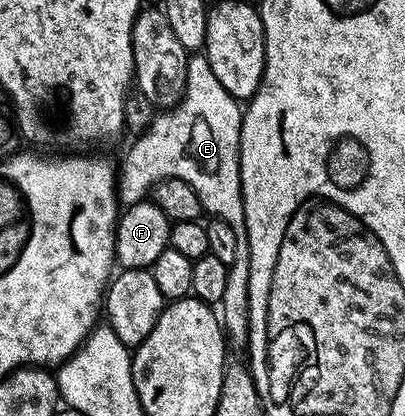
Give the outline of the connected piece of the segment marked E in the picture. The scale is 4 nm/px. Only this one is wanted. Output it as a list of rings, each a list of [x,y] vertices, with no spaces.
[[[204,54],[190,55],[184,98],[174,108],[158,111],[146,132],[132,141],[125,161],[119,164],[117,198],[125,206],[137,204],[152,193],[160,180],[179,178],[199,194],[201,207],[210,217],[227,222],[235,230],[235,262],[229,265],[219,319],[228,343],[244,349],[249,343],[247,278],[251,266],[239,170],[242,115],[242,105],[223,90],[219,78],[215,78],[215,70],[211,70],[211,62],[207,62]]]

